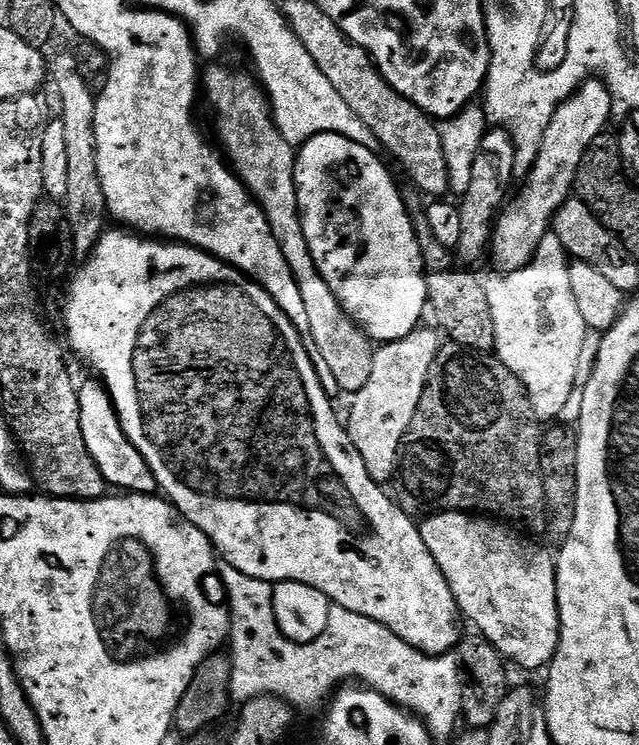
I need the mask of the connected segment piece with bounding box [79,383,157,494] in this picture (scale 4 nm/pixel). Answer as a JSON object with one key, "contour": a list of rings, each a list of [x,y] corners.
{"contour":[[[99,383],[88,384],[79,389],[80,394],[80,421],[82,422],[82,434],[86,438],[86,448],[90,450],[90,456],[98,466],[105,485],[123,490],[128,494],[152,494],[157,491],[156,479],[146,466],[146,458],[138,454],[138,450],[128,441],[128,435],[120,429],[115,419],[104,420],[104,415],[109,415],[110,408],[106,400],[106,392]]]}

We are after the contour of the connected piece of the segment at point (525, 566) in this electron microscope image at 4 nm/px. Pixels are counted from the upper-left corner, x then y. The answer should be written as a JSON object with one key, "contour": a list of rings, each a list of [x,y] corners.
{"contour":[[[433,512],[423,517],[419,529],[422,542],[426,542],[426,550],[434,554],[434,562],[438,562],[438,570],[442,570],[454,594],[461,617],[467,623],[469,620],[480,631],[477,633],[494,645],[505,661],[512,663],[513,660],[520,668],[547,669],[560,641],[560,611],[556,601],[556,561],[553,553],[548,553],[551,551],[547,547],[521,534],[515,527],[480,514]]]}

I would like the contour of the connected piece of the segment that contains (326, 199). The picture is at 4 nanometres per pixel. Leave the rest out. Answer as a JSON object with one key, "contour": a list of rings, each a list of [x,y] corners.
{"contour":[[[333,132],[318,134],[299,145],[294,182],[302,230],[326,286],[330,286],[334,298],[338,298],[344,307],[344,313],[367,334],[369,340],[389,344],[406,338],[406,334],[421,327],[423,320],[420,319],[424,312],[426,316],[429,307],[428,278],[402,191],[376,154],[373,149],[345,136]]]}

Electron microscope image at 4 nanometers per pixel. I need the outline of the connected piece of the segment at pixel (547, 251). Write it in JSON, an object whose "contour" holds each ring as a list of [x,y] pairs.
{"contour":[[[550,230],[526,266],[507,274],[487,277],[484,285],[490,302],[490,314],[494,318],[494,355],[519,378],[528,391],[537,420],[547,422],[558,416],[564,426],[579,423],[582,394],[589,381],[589,371],[597,360],[603,336],[602,332],[589,329],[578,311],[574,289],[570,286],[569,263],[570,257],[564,251],[562,242],[558,242],[555,232]]]}

